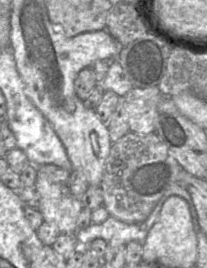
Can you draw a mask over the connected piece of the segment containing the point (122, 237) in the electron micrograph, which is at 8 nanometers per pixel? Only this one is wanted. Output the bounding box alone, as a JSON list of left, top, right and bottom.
[75,201,163,247]

